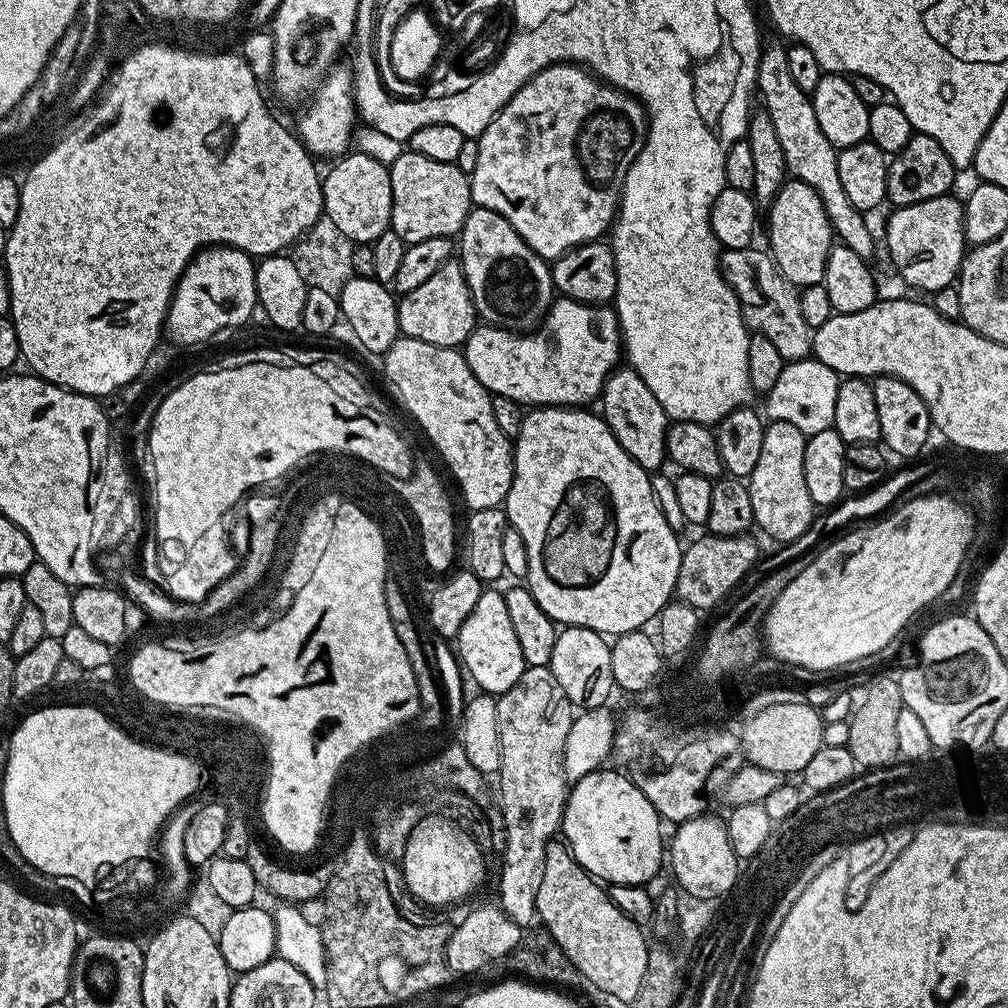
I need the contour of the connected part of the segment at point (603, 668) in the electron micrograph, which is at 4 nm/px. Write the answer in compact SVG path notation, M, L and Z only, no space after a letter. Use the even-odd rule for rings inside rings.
M564 626L557 631L554 654L550 665L558 686L577 709L599 708L607 705L608 695L614 692L610 670L610 644L601 633L589 628Z

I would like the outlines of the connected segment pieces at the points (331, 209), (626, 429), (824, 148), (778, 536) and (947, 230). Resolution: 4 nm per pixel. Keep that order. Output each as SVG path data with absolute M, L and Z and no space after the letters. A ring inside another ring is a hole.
M359 150L349 151L333 164L336 165L328 173L325 171L322 176L323 215L328 216L330 222L334 222L334 226L338 226L342 234L346 234L346 238L350 238L356 244L371 244L383 232L389 231L392 222L392 174L389 165Z
M620 366L604 383L603 400L604 421L610 426L614 438L618 438L622 450L626 450L626 454L630 454L630 458L634 458L634 462L638 462L638 466L642 466L645 472L659 473L663 469L660 467L668 460L666 438L670 418L666 410L662 410L662 402L654 398L650 386L642 382L640 375L631 366Z
M765 43L760 54L760 65L756 71L758 96L764 99L762 110L766 114L770 114L770 122L774 122L774 131L778 133L778 142L782 145L782 158L788 167L787 175L793 180L806 182L806 186L810 186L810 190L814 190L814 194L818 194L818 198L822 198L822 206L826 210L826 218L830 222L835 239L843 247L854 250L854 254L858 254L858 258L871 261L872 255L876 252L876 240L872 237L872 228L864 221L867 220L865 213L858 211L854 202L850 202L850 198L842 186L836 161L838 150L830 142L830 138L826 138L826 134L822 134L822 126L818 126L818 114L814 114L811 95L804 92L802 86L794 83L794 78L790 75L790 66L786 62L787 53L788 48L785 45Z
M772 420L765 427L762 438L762 454L758 466L746 483L750 490L750 502L754 506L755 527L761 528L775 542L797 540L814 522L814 505L810 489L806 487L806 437L791 422Z
M949 194L896 208L888 220L888 229L884 232L888 239L888 256L897 274L912 288L935 294L957 279L966 255L966 241L964 205L954 197Z

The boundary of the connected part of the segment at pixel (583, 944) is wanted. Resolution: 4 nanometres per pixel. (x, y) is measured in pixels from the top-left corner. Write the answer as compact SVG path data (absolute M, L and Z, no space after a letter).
M559 839L549 840L546 846L546 862L542 870L542 882L538 886L538 914L543 931L549 932L562 946L566 958L578 966L578 970L594 982L598 990L602 990L613 1000L625 1002L635 1001L647 972L647 956L650 947L643 927L635 924L630 917L615 905L609 896L609 889L593 879L593 876L584 869L580 872L578 862L572 864L571 851Z

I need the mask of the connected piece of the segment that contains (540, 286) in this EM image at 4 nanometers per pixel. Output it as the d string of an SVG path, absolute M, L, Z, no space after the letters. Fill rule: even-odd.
M473 207L468 213L458 236L458 262L477 315L495 327L533 329L554 299L549 263L527 246L506 218L489 208Z

